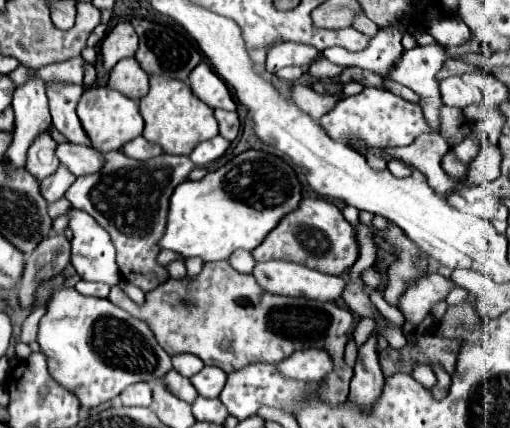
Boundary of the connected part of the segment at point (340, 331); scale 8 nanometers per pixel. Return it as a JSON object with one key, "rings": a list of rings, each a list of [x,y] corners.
{"rings":[[[227,262],[205,264],[201,274],[195,278],[169,278],[145,296],[143,306],[129,300],[119,286],[113,286],[107,298],[143,320],[169,356],[191,352],[205,364],[221,368],[225,374],[237,372],[255,362],[279,364],[301,348],[325,348],[333,354],[335,362],[333,404],[343,402],[349,394],[353,370],[345,370],[343,348],[353,326],[353,316],[337,304],[263,292],[253,276],[235,272]]]}

